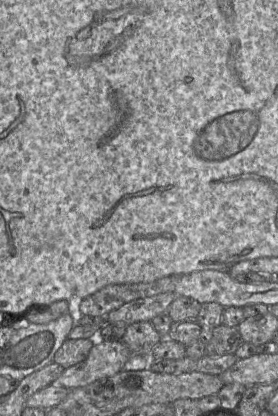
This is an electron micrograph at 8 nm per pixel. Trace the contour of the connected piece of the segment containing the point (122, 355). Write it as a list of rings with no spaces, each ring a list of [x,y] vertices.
[[[99,333],[96,338],[88,339],[91,339],[94,345],[87,358],[65,369],[51,385],[67,389],[87,386],[123,371],[123,366],[133,356],[122,341],[103,340],[99,338]]]

